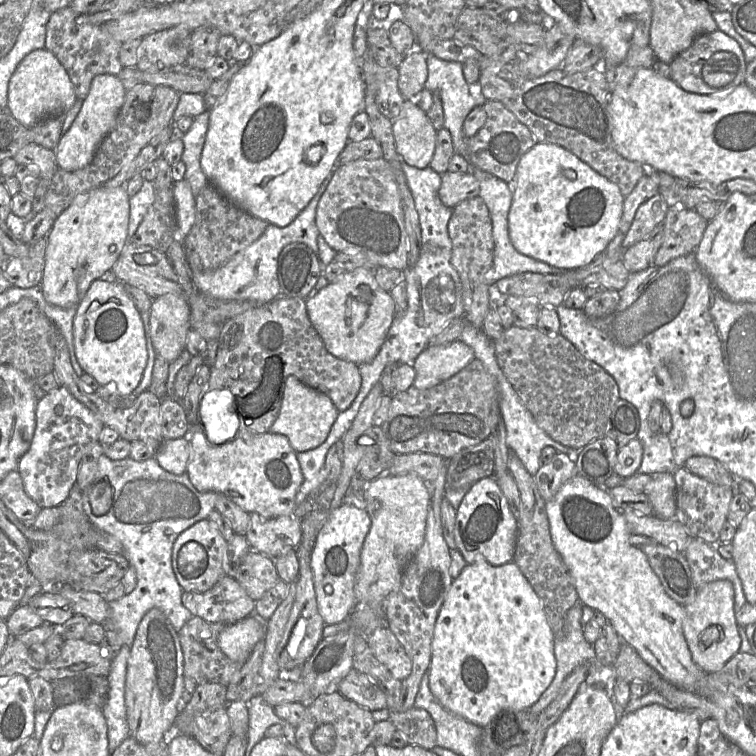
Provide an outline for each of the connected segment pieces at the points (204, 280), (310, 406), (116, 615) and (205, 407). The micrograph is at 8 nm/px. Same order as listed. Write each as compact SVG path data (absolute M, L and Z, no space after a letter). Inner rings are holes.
M331 172L319 187L308 205L297 215L292 223L280 228L269 224L264 233L251 245L234 255L227 263L215 270L204 269L200 258L195 252L188 252L186 258L197 289L206 297L219 301L250 301L255 304L266 304L281 297L278 280L278 257L282 249L290 243L303 243L318 257L320 263L326 266L334 260L334 251L320 235L316 225L316 210L333 173Z
M297 377L286 378L283 398L278 417L269 432L287 437L290 445L298 452L305 452L320 446L327 438L339 411L324 393L306 386Z
M104 452L100 455L97 472L91 484L82 490L82 504L85 514L98 530L113 535L122 543L124 555L136 570L135 589L117 600L108 602L110 615L106 629L112 629L118 633L123 645L131 647L141 619L152 608L160 609L176 632L179 632L184 624L193 617L193 614L182 603L184 590L181 588L172 567L172 550L176 539L183 531L195 523L207 519L211 511L215 510L217 495L216 492L199 492L192 485L186 473L175 475L167 472L158 464L155 457L144 461L135 461L129 457L122 460L112 460ZM101 480L107 480L110 483L113 495L109 511L104 515L97 516L92 512L89 495L92 487Z
M207 390L199 409L200 422L206 426L206 430L215 429L213 433L223 434L222 426L233 426L236 433L240 423L237 414L238 399L246 400L245 397L235 397L228 390Z

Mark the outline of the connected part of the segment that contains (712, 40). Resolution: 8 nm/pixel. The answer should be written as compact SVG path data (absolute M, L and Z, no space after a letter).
M717 29L697 36L689 48L679 53L669 65L670 78L685 91L719 96L744 83L747 62L737 41Z

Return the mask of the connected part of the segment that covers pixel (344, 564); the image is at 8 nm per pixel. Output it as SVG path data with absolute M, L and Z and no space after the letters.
M343 503L330 514L317 534L311 554L311 569L317 608L326 625L342 622L354 610L355 576L370 527L371 518L365 509Z

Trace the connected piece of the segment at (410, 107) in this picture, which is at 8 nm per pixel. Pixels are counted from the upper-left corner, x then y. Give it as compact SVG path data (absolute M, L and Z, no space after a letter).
M405 100L392 124L395 148L408 165L424 169L432 160L437 131L416 100Z

